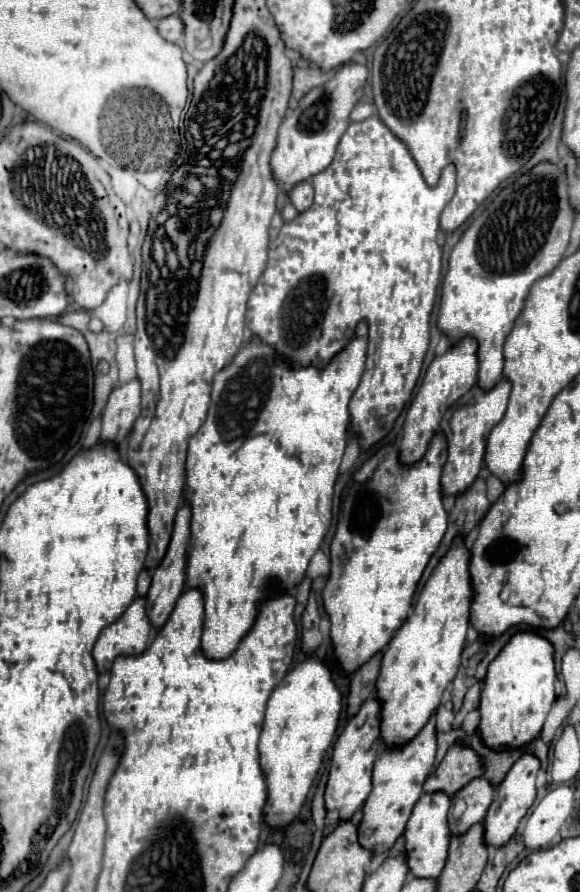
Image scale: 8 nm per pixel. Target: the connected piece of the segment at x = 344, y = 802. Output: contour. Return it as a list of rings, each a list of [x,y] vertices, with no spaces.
[[[369,699],[363,703],[359,713],[345,725],[343,733],[333,745],[329,779],[325,787],[325,809],[327,811],[337,809],[341,821],[349,821],[371,793],[371,769],[377,753],[375,749],[377,739],[379,739],[379,703],[377,699]]]

